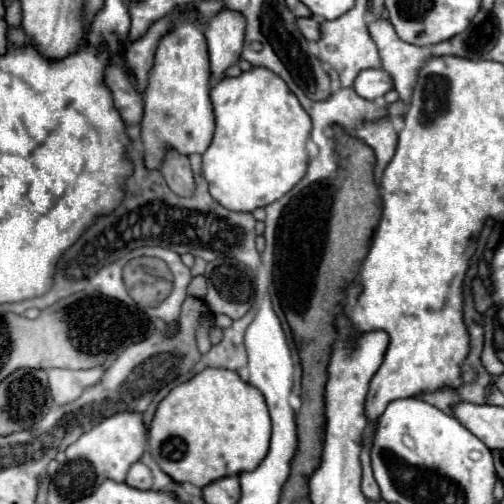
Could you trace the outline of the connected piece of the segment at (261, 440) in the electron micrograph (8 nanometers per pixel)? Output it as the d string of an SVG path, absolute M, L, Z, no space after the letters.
M204 368L192 380L176 386L158 406L150 424L150 454L156 464L174 480L190 482L198 488L220 480L222 476L252 472L262 462L270 446L270 414L262 392L252 384L244 382L236 372L226 368Z

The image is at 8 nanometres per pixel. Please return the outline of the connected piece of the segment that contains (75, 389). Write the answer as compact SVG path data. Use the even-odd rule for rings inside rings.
M52 368L48 370L48 382L50 382L50 392L54 398L54 404L70 404L82 396L82 392L98 380L102 380L104 368L88 368L88 370L60 370Z

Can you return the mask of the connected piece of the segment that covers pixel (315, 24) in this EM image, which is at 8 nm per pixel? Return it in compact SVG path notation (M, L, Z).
M300 18L298 20L298 28L302 30L304 38L306 40L312 40L312 42L318 42L322 38L322 32L320 32L320 22L316 18Z

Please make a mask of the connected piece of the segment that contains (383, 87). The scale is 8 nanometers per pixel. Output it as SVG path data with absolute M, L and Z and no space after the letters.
M362 70L354 80L354 90L366 100L382 98L392 88L392 80L384 70Z

